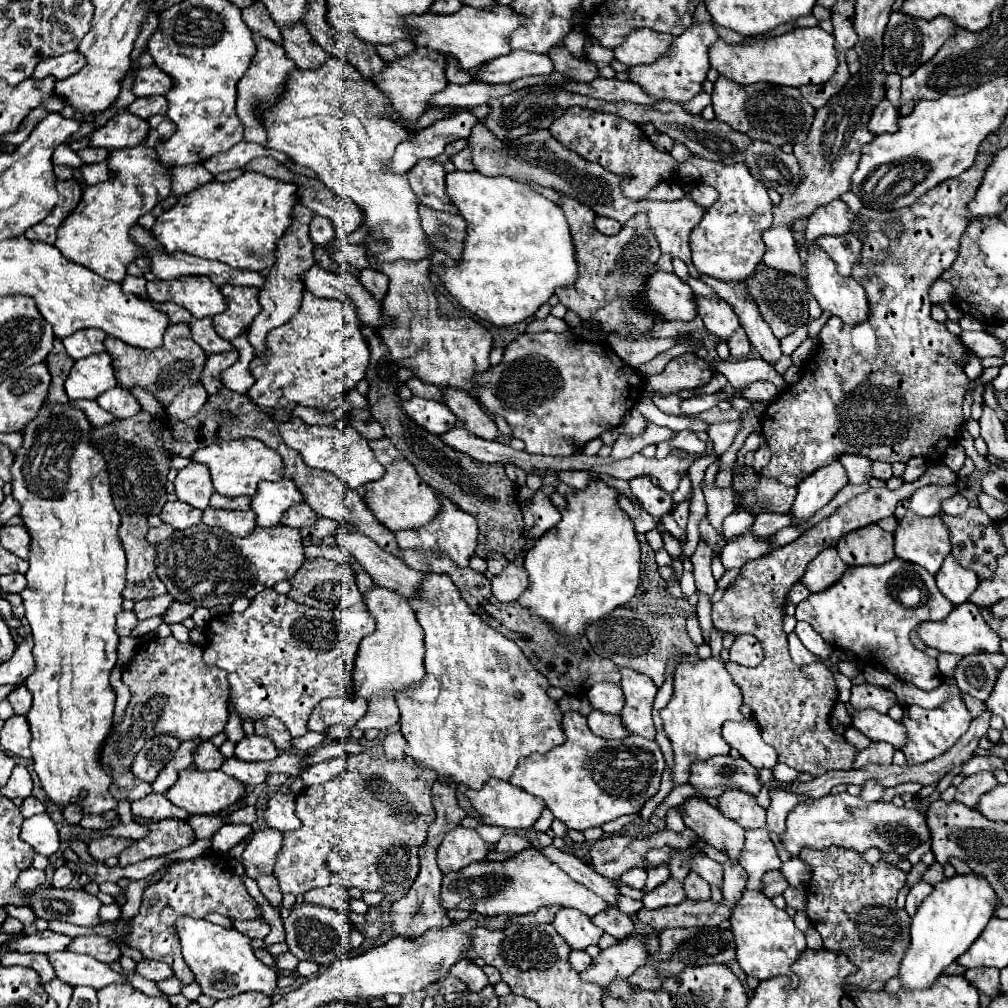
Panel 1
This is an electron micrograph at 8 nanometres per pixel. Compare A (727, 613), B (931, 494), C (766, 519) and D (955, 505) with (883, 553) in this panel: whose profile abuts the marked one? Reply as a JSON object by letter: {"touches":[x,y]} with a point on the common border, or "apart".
{"A":{"touches":[854,530]},"B":"apart","C":"apart","D":"apart"}

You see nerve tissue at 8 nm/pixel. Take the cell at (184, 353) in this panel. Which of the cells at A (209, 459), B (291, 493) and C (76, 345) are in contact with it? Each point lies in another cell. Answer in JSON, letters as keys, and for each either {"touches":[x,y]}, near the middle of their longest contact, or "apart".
{"A":"apart","B":"apart","C":{"touches":[104,344]}}

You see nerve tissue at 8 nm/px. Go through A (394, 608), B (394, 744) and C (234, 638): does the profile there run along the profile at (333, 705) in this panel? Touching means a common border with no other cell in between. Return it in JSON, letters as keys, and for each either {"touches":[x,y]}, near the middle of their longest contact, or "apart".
{"A":{"touches":[361,697]},"B":"apart","C":{"touches":[319,703]}}

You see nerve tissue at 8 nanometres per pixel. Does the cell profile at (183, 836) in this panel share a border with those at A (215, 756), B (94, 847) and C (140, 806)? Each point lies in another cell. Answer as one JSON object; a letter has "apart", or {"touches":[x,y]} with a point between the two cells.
{"A":"apart","B":{"touches":[124,848]},"C":{"touches":[159,819]}}

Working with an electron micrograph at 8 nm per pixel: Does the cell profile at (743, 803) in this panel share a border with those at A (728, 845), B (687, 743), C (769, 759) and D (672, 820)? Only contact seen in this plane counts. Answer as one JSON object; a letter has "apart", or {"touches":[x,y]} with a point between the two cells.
{"A":{"touches":[731,819]},"B":"apart","C":"apart","D":"apart"}

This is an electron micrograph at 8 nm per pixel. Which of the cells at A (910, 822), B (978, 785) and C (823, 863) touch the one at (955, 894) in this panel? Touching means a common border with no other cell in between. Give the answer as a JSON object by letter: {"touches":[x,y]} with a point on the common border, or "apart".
{"A":"apart","B":"apart","C":{"touches":[908,946]}}

